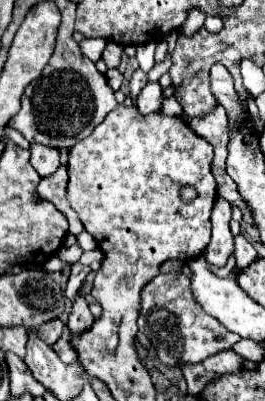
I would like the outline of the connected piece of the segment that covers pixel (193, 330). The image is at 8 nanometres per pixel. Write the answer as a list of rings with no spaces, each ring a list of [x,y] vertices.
[[[161,272],[143,286],[137,324],[139,332],[151,340],[159,360],[167,366],[179,366],[181,362],[197,364],[219,350],[231,348],[239,340],[239,336],[229,332],[221,322],[199,310],[199,304],[195,304],[191,296],[189,278],[181,272]]]

